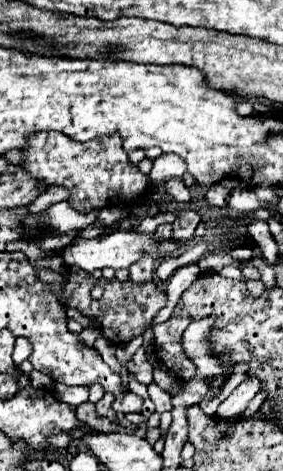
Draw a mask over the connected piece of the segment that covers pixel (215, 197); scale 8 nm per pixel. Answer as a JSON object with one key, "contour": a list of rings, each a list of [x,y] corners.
{"contour":[[[217,184],[217,186],[213,186],[213,188],[209,188],[209,192],[207,192],[207,202],[211,204],[211,206],[227,206],[227,202],[229,202],[229,186],[225,188],[225,186],[221,186],[221,184]]]}

